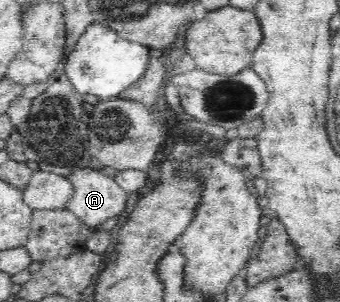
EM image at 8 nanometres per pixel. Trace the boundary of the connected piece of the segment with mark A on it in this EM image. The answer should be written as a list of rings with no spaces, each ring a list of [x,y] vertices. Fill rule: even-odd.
[[[84,167],[70,173],[68,178],[74,186],[74,197],[65,207],[89,226],[100,225],[124,211],[127,191],[114,178],[102,174],[100,169]]]

